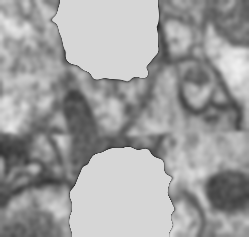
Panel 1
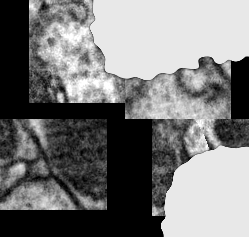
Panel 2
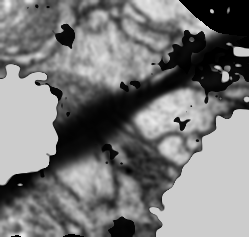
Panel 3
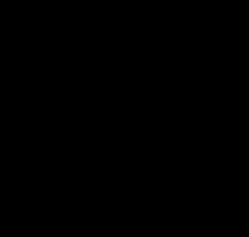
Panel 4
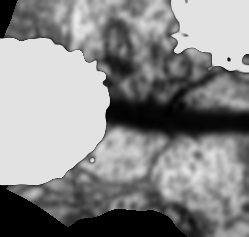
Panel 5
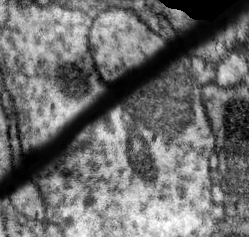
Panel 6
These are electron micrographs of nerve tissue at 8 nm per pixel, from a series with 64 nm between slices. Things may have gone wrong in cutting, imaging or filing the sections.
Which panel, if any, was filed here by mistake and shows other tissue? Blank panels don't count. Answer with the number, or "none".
3

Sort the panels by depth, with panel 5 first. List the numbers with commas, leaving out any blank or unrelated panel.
5, 6, 2, 1

